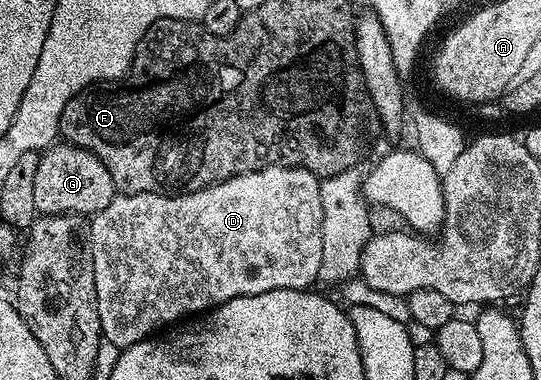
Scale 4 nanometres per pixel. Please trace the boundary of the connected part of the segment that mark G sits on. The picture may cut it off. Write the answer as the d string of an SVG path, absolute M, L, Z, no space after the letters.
M53 143L40 153L34 178L34 207L37 214L95 215L110 207L117 195L110 171L102 167L102 159L95 157L90 150L67 143Z

